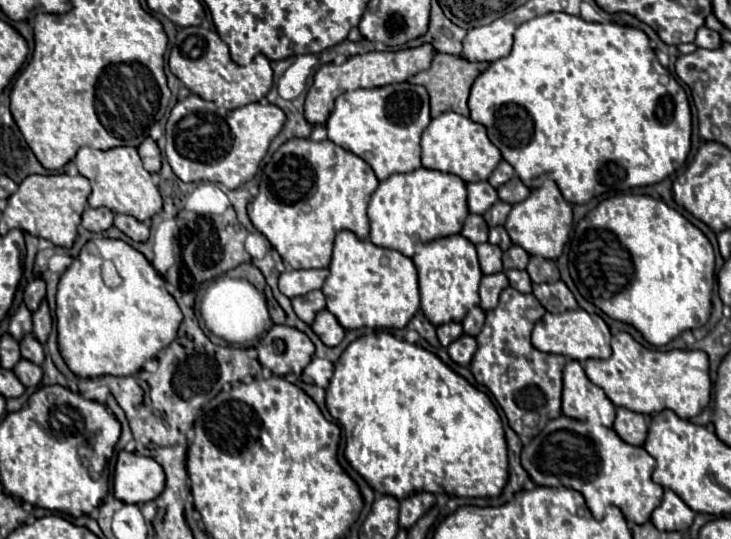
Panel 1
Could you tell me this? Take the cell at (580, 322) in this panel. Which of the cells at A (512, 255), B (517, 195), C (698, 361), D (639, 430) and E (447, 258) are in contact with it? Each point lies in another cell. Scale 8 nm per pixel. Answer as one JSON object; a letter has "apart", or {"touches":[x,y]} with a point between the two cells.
{"A":"apart","B":"apart","C":{"touches":[602,358]},"D":"apart","E":"apart"}

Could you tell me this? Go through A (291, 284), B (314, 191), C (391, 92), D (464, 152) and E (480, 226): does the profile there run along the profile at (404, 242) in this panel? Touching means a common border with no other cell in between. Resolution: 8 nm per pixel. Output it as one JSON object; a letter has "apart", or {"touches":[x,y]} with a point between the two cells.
{"A":"apart","B":{"touches":[366,210]},"C":{"touches":[400,173]},"D":{"touches":[446,172]},"E":{"touches":[462,223]}}

